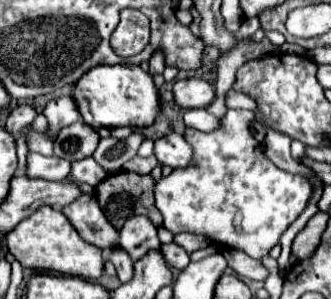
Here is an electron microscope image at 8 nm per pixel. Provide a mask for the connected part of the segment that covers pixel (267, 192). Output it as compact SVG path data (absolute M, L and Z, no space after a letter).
M228 109L226 115L220 119L220 127L204 133L186 127L184 139L194 149L192 165L184 169L174 169L168 177L162 177L156 187L156 207L164 217L164 227L178 235L182 231L204 235L212 239L214 243L220 243L224 247L242 249L254 259L262 259L268 255L268 251L280 241L280 235L288 229L292 221L298 219L298 215L306 209L310 197L312 197L312 183L302 175L292 175L282 169L278 169L266 155L262 143L254 139L250 133L250 121L254 119L252 111L236 111Z

